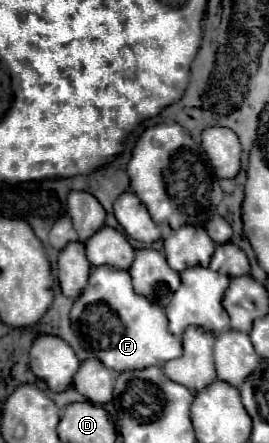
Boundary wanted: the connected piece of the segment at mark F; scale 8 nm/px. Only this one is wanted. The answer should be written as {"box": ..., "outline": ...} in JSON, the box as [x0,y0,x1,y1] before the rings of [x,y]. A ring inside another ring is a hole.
{"box":[70,265,182,373],"outline":[[[106,265],[92,267],[88,287],[74,301],[70,319],[72,323],[80,323],[80,335],[92,355],[118,373],[146,369],[150,365],[162,367],[166,361],[182,355],[182,341],[168,331],[164,309],[152,305],[132,289],[128,271],[112,271]]]}

